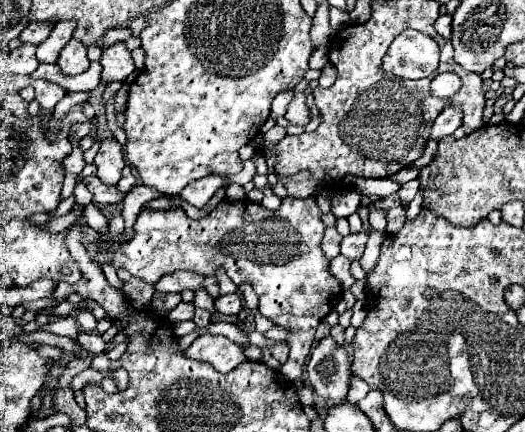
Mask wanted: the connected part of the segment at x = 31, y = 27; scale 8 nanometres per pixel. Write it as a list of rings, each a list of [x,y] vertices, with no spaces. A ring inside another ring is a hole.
[[[29,23],[27,29],[23,29],[23,33],[17,37],[23,45],[31,43],[31,45],[39,45],[43,39],[49,37],[53,23]]]

